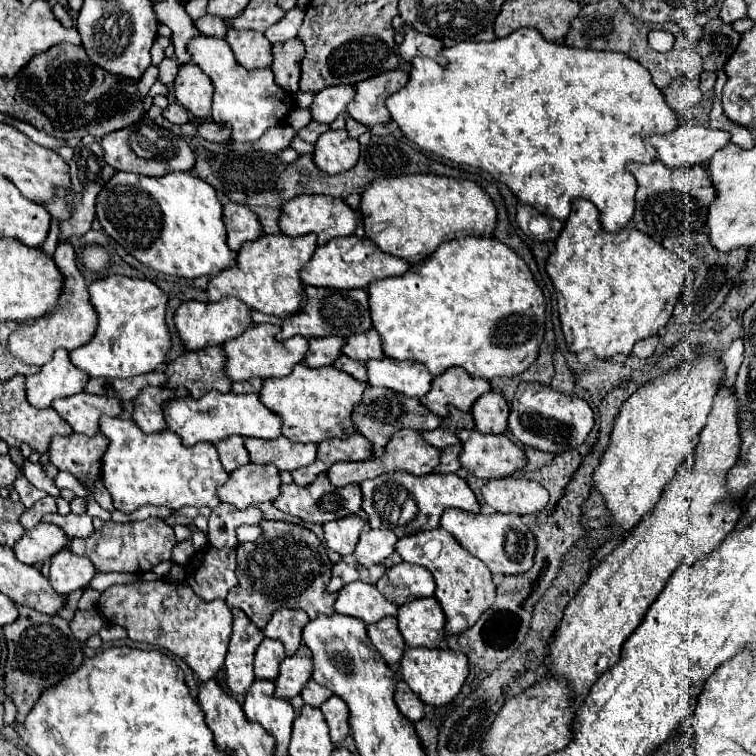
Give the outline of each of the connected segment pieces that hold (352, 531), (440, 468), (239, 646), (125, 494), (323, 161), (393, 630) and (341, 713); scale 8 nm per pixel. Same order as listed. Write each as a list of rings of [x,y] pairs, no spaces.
[[[357,515],[345,517],[345,519],[335,519],[333,523],[323,523],[327,547],[337,551],[341,557],[351,555],[357,545],[357,539],[363,531],[363,525],[365,525],[365,521]]]
[[[461,445],[445,447],[445,449],[441,451],[439,465],[437,465],[433,471],[435,471],[435,473],[461,473],[461,465],[459,465],[459,451],[461,451]]]
[[[233,609],[233,633],[223,667],[225,683],[233,695],[245,695],[253,685],[253,655],[263,637],[263,631],[257,629],[243,611]]]
[[[101,417],[99,431],[109,439],[107,451],[101,457],[101,477],[105,489],[111,493],[115,509],[131,513],[143,505],[165,505],[169,509],[181,509],[185,505],[213,509],[219,505],[215,491],[229,479],[229,473],[225,473],[225,469],[221,467],[213,443],[197,443],[193,447],[185,447],[181,439],[169,429],[147,435],[139,427],[135,427],[131,419],[121,419],[121,417]]]
[[[327,131],[313,145],[315,165],[329,175],[351,169],[359,159],[359,141],[351,139],[347,131]]]
[[[383,617],[379,623],[367,625],[367,633],[375,649],[389,665],[401,661],[401,655],[405,651],[405,641],[399,633],[395,617]]]
[[[333,695],[319,709],[331,729],[331,741],[341,743],[349,735],[349,709],[347,709],[345,701],[341,701],[339,697]]]

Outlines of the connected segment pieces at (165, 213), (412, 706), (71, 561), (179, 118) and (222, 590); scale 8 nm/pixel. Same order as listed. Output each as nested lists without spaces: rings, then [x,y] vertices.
[[[115,173],[109,183],[97,195],[97,219],[101,227],[137,261],[143,265],[185,279],[211,277],[219,271],[235,265],[235,253],[227,247],[225,225],[221,221],[223,205],[219,203],[217,191],[199,177],[189,173],[169,173],[163,177],[143,177],[137,173]]]
[[[405,681],[397,683],[397,691],[395,691],[395,703],[399,707],[399,711],[411,721],[419,721],[423,717],[423,701],[409,689],[409,685]]]
[[[69,549],[59,551],[51,559],[49,567],[49,583],[55,593],[67,595],[75,589],[85,587],[95,575],[95,567],[89,559],[71,553]]]
[[[171,103],[171,105],[167,105],[167,107],[163,109],[163,117],[165,117],[167,121],[175,123],[175,125],[183,125],[183,123],[189,121],[187,111],[185,111],[179,103]]]
[[[205,547],[185,565],[185,581],[203,599],[225,599],[237,585],[235,549]]]

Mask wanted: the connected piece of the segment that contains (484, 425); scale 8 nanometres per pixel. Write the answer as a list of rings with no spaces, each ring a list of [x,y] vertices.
[[[489,391],[473,403],[471,415],[475,419],[475,429],[479,433],[495,433],[497,435],[507,429],[509,405],[499,393]]]

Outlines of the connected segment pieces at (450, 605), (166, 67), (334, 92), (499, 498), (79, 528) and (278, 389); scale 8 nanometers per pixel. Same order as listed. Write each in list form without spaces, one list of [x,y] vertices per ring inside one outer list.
[[[437,527],[433,531],[421,531],[415,535],[407,535],[397,541],[395,551],[399,553],[403,561],[423,565],[425,569],[433,573],[435,583],[437,583],[435,599],[443,607],[447,635],[455,635],[455,633],[461,633],[473,627],[479,615],[485,613],[493,605],[495,585],[491,581],[491,571],[485,567],[485,563],[481,563],[477,557],[465,551],[459,543],[455,543],[453,535],[449,535],[445,529]]]
[[[175,57],[163,59],[161,65],[159,65],[159,81],[161,81],[163,85],[171,85],[171,83],[175,81],[177,71],[179,71],[179,63],[177,63]]]
[[[353,85],[343,87],[325,87],[325,91],[319,91],[309,107],[313,121],[317,123],[331,123],[339,113],[345,111],[345,107],[353,101]]]
[[[503,477],[497,481],[487,481],[481,487],[485,503],[499,513],[529,515],[545,509],[549,493],[543,485],[531,479]]]
[[[51,513],[51,515],[45,515],[45,519],[41,519],[41,521],[61,527],[69,539],[89,537],[95,531],[93,529],[93,519],[89,515],[75,515],[75,513],[59,515],[59,513]]]
[[[303,363],[293,367],[293,371],[287,377],[277,379],[265,379],[263,387],[259,391],[261,403],[277,413],[283,419],[281,433],[291,441],[301,443],[321,443],[323,439],[331,437],[347,437],[355,433],[351,411],[353,405],[361,403],[361,395],[365,391],[365,383],[351,379],[351,375],[335,369],[335,367],[319,367],[311,369]]]

